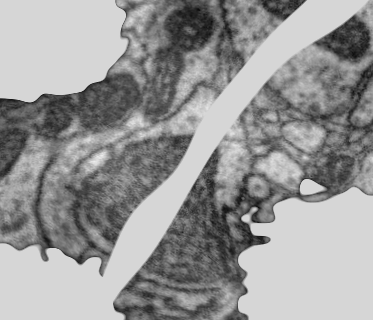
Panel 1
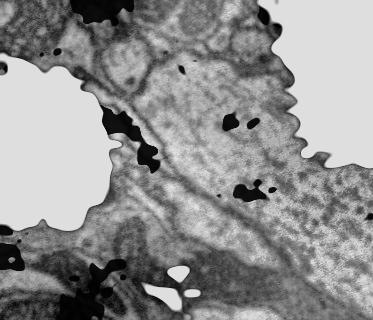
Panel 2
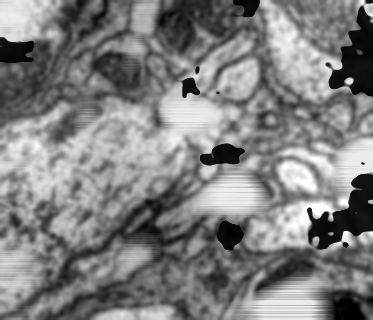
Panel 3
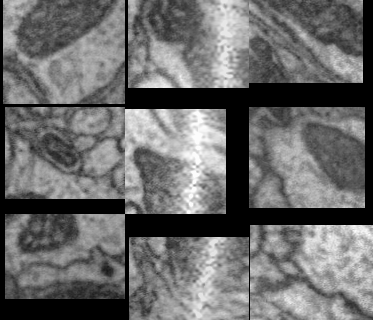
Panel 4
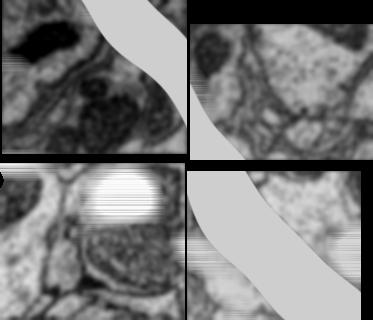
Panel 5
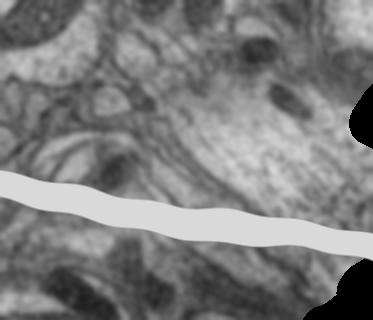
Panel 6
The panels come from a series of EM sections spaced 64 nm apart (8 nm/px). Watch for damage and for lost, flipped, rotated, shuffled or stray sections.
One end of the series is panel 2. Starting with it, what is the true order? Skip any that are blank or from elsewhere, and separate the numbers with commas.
2, 6, 3, 4, 1, 5

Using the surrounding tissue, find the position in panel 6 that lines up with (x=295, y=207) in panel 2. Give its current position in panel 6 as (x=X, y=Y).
(x=298, y=197)

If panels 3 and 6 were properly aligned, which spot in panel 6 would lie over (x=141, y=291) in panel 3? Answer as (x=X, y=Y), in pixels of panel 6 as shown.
(x=228, y=302)

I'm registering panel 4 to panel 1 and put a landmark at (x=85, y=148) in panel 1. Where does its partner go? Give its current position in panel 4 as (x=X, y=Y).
(x=253, y=149)

